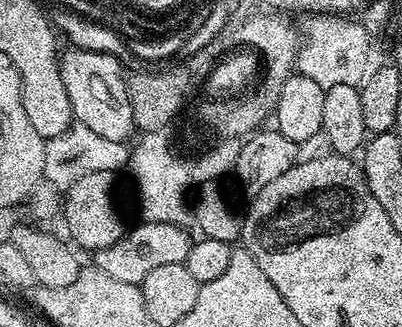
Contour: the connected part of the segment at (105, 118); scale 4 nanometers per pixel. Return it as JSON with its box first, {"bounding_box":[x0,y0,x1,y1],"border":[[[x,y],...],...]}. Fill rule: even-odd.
{"bounding_box":[60,47,136,142],"border":[[[68,47],[60,59],[62,83],[66,83],[66,95],[70,95],[72,116],[79,124],[98,131],[106,139],[127,142],[128,136],[136,129],[134,111],[128,94],[126,73],[120,70],[122,61],[119,56],[95,53],[85,49]]]}

